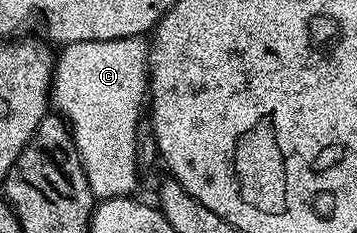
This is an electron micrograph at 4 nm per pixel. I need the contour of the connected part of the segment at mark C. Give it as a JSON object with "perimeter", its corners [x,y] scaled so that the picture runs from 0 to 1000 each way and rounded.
{"perimeter":[[[401,159],[230,176],[162,215],[137,433],[199,558],[269,850],[364,845],[381,824],[389,691],[378,678],[378,601],[415,399],[417,193]]]}

